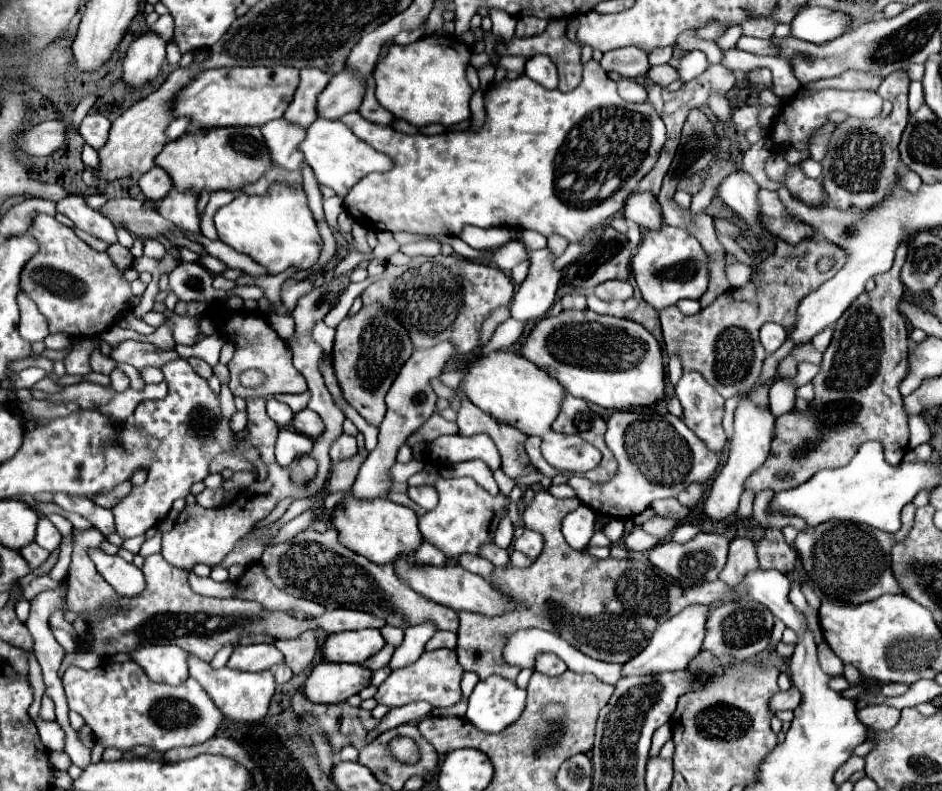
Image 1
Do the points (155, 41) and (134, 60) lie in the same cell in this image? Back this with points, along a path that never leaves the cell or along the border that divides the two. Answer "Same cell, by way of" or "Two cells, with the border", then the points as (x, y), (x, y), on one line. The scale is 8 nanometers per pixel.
Same cell, by way of (144, 51)

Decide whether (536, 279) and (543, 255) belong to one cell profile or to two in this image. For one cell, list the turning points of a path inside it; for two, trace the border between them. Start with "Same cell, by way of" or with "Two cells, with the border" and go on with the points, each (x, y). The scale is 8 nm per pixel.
Same cell, by way of (539, 266)

